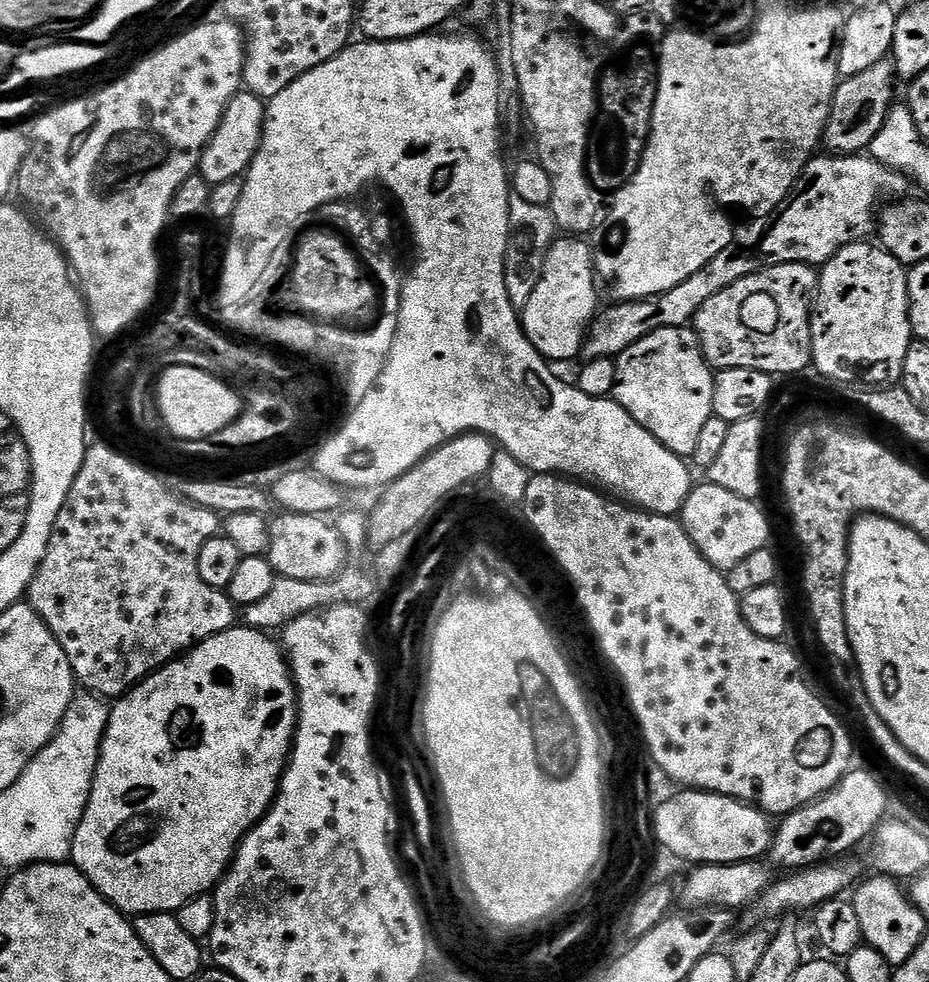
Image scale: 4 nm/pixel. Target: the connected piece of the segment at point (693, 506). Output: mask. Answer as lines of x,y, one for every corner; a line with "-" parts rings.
701,482
688,493
678,519
701,554
716,568
727,570
738,566
742,558
754,554
754,550
762,550
769,543
768,516
760,506
757,501
738,498
738,494
722,490
722,486

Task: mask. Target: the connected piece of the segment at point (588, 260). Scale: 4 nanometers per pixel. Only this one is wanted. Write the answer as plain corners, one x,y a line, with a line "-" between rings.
557,238
552,241
548,253
544,255
542,278
538,278
538,286
534,286
534,294
530,294
530,302
526,302
522,309
524,332
549,362
579,357
588,327
598,315
594,252
584,243
580,238

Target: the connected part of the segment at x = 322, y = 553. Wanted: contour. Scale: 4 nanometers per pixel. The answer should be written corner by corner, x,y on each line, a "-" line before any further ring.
284,512
269,523
266,555
277,577
286,579
328,581
339,576
346,563
343,539
327,519
293,512

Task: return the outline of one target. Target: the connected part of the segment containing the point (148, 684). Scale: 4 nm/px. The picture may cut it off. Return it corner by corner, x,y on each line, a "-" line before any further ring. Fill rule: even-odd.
245,626
227,628
222,634
214,634
196,645
183,658
168,661
146,679
133,684
127,693
111,705
104,739
100,741
100,761
96,763
94,782
88,799
88,809
82,814
82,822
74,834
71,863
117,910
135,918
142,914
171,912
175,914
195,896
209,895
219,884
241,840
259,820
268,813
280,780
284,777
284,765
292,751
292,738
296,734
296,686
284,654
283,647
271,640
267,631

